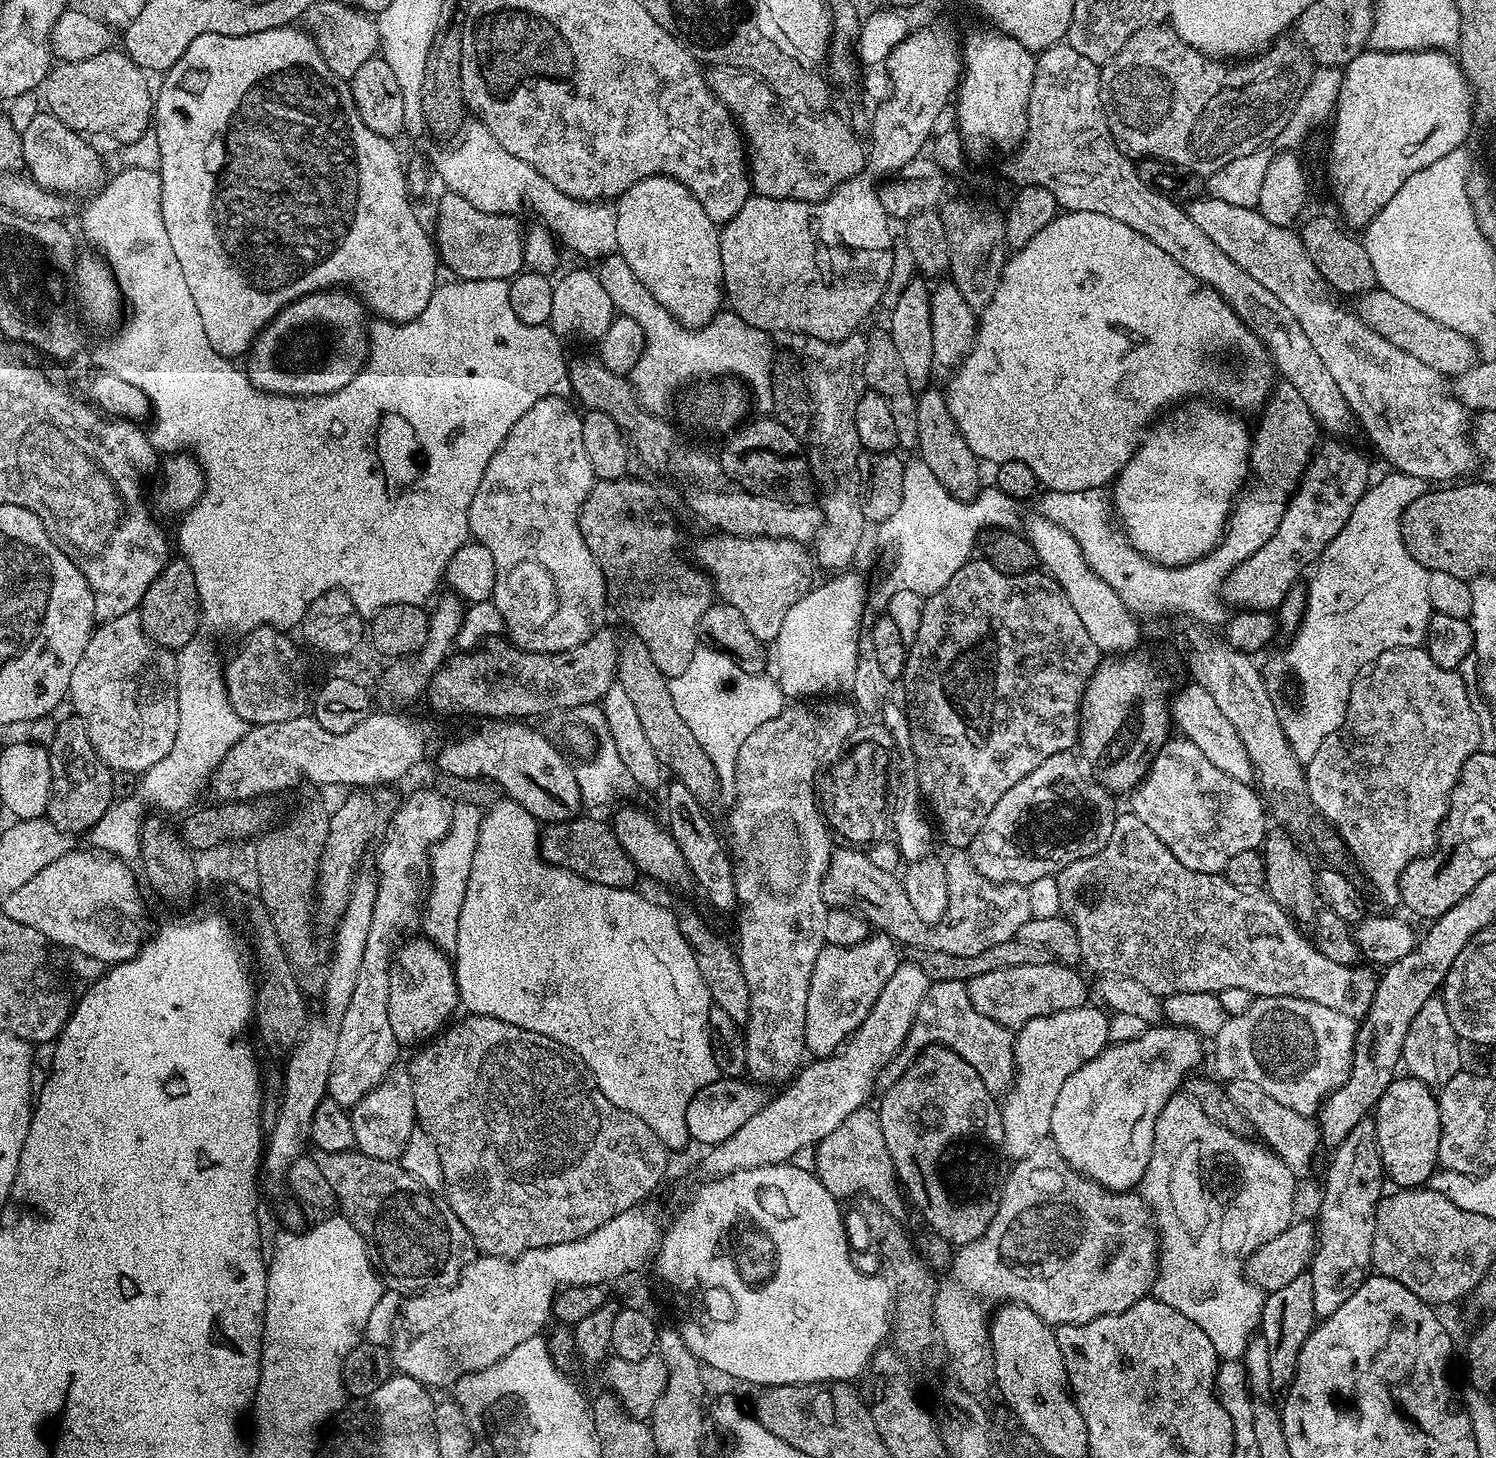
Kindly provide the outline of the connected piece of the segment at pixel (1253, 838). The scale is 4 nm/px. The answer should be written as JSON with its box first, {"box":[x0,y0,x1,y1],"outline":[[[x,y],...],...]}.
{"box":[1130,738,1266,873],"outline":[[[1169,738],[1159,754],[1152,759],[1147,774],[1131,793],[1130,810],[1135,816],[1142,818],[1142,822],[1146,822],[1146,826],[1150,826],[1150,830],[1154,830],[1158,838],[1162,838],[1170,854],[1174,854],[1174,858],[1178,858],[1182,866],[1199,872],[1223,873],[1236,854],[1259,849],[1263,845],[1266,835],[1265,802],[1252,784],[1243,784],[1218,770],[1218,766],[1214,766],[1194,742],[1185,738],[1177,739]]]}

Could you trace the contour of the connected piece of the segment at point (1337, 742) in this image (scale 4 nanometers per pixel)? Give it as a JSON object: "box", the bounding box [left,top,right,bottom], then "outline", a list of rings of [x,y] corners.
{"box":[1306,647,1480,904],"outline":[[[1423,647],[1418,648],[1395,648],[1386,650],[1376,659],[1374,666],[1369,667],[1354,682],[1350,690],[1350,702],[1346,710],[1346,718],[1322,746],[1318,746],[1318,751],[1314,753],[1314,758],[1306,766],[1308,777],[1309,794],[1312,799],[1311,807],[1317,812],[1320,811],[1326,819],[1332,823],[1332,832],[1338,837],[1346,852],[1356,859],[1356,864],[1360,867],[1360,872],[1372,883],[1374,891],[1380,895],[1380,900],[1384,904],[1400,904],[1400,875],[1406,866],[1410,866],[1420,857],[1426,857],[1435,853],[1438,848],[1440,838],[1440,824],[1449,812],[1449,800],[1456,784],[1462,776],[1463,763],[1471,755],[1480,751],[1480,731],[1478,730],[1478,718],[1474,718],[1474,706],[1470,694],[1466,690],[1464,680],[1460,677],[1459,671],[1455,668],[1443,668],[1430,658],[1430,654]]]}

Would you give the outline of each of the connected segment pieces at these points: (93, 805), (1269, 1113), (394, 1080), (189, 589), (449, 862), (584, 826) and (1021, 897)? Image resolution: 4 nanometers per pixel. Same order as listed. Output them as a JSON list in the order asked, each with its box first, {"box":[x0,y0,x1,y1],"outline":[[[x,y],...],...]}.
[{"box":[46,714,114,834],"outline":[[[75,714],[69,716],[69,720],[64,720],[60,724],[64,732],[58,733],[53,738],[52,744],[50,743],[51,756],[60,756],[60,760],[58,760],[58,768],[52,768],[52,785],[46,816],[54,822],[58,830],[69,834],[77,834],[76,832],[86,834],[112,805],[114,773],[108,765],[102,762],[102,758],[91,750],[85,751],[85,756],[75,754],[86,748],[85,727],[79,716]]]},{"box":[1226,1080,1322,1178],"outline":[[[1229,1080],[1226,1087],[1230,1102],[1234,1102],[1234,1106],[1238,1106],[1246,1118],[1250,1118],[1259,1139],[1280,1157],[1293,1176],[1303,1178],[1312,1168],[1312,1155],[1315,1154],[1316,1147],[1321,1147],[1322,1144],[1317,1121],[1311,1116],[1298,1114],[1298,1110],[1290,1110],[1290,1106],[1282,1106],[1282,1102],[1270,1098],[1270,1094],[1254,1086],[1254,1082]]]},{"box":[350,1066,418,1161],"outline":[[[396,1066],[365,1097],[350,1108],[355,1147],[370,1160],[399,1161],[414,1138],[418,1125],[414,1106],[414,1082],[407,1067]]]},{"box":[138,558,201,651],"outline":[[[174,558],[165,564],[158,578],[150,584],[138,605],[141,626],[152,643],[168,651],[180,651],[192,639],[197,637],[198,626],[201,627],[200,599],[197,594],[197,582],[188,561]]]},{"box":[422,803,481,954],"outline":[[[457,803],[452,810],[452,825],[430,853],[430,887],[422,908],[422,932],[445,954],[455,953],[458,946],[458,914],[462,914],[462,902],[466,898],[466,882],[478,846],[481,815],[481,809],[474,805]]]},{"box":[540,814,638,888],"outline":[[[581,814],[574,820],[567,820],[561,824],[547,825],[540,833],[540,859],[553,864],[559,868],[568,868],[574,874],[586,878],[592,884],[601,884],[611,888],[632,888],[635,880],[638,880],[638,873],[634,862],[626,850],[622,850],[622,842],[612,832],[611,823],[595,820],[592,816]]]},{"box":[932,850,1032,956],"outline":[[[952,850],[948,856],[948,911],[940,921],[940,932],[932,936],[940,951],[958,956],[979,954],[1000,942],[1017,939],[1019,931],[1032,918],[1030,894],[1022,884],[999,884],[982,878],[967,851]]]}]

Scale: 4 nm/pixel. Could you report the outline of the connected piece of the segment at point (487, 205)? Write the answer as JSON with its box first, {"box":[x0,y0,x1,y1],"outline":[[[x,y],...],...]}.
{"box":[430,120,617,262],"outline":[[[479,120],[467,121],[452,143],[430,158],[435,175],[437,172],[447,191],[458,194],[484,213],[509,215],[524,205],[543,219],[543,225],[564,242],[565,249],[568,247],[588,260],[596,262],[616,252],[617,214],[611,205],[563,194],[532,166],[502,150],[494,134]]]}

